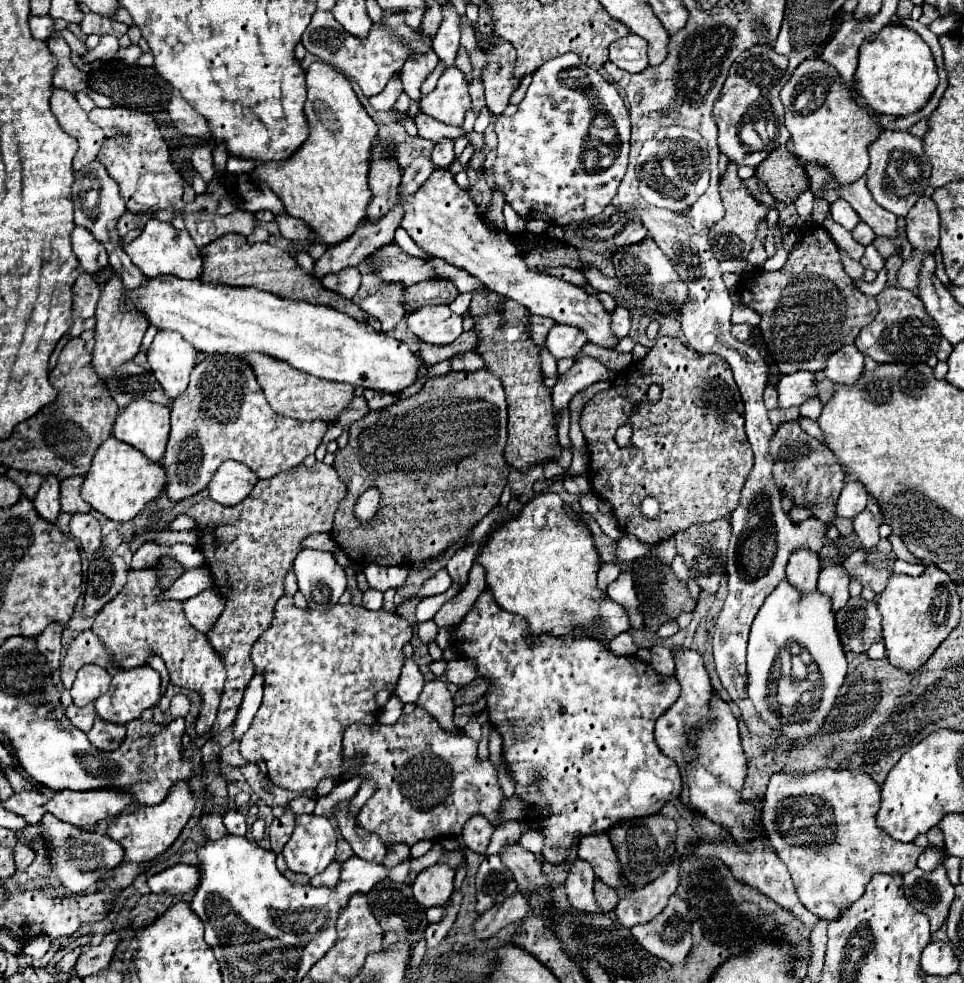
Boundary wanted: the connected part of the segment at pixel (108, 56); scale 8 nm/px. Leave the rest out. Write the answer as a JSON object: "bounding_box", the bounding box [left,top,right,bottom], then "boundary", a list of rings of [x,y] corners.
{"bounding_box":[82,35,119,63],"boundary":[[[108,35],[102,37],[105,38],[104,44],[102,44],[100,40],[96,48],[82,57],[82,61],[84,61],[84,63],[91,63],[94,60],[101,60],[103,62],[114,60],[116,58],[116,52],[119,49],[119,45],[115,40],[110,39],[110,37],[111,36]]]}

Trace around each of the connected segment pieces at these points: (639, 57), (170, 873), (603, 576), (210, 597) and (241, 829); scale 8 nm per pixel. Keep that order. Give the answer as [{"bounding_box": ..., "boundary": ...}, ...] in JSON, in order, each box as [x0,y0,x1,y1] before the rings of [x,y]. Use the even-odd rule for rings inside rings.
[{"bounding_box":[610,35,648,73],"boundary":[[[628,35],[610,45],[610,61],[628,73],[644,71],[648,63],[646,41],[638,35]]]},{"bounding_box":[148,865,200,895],"boundary":[[[172,865],[152,877],[148,877],[148,885],[154,893],[166,893],[166,895],[180,895],[190,889],[196,889],[196,883],[200,879],[198,867],[192,865]]]},{"bounding_box":[598,563,620,593],"boundary":[[[604,563],[602,569],[598,571],[598,589],[606,593],[606,587],[620,575],[620,565],[618,563]]]},{"bounding_box":[184,589,224,633],"boundary":[[[206,589],[194,595],[192,599],[184,601],[184,615],[190,621],[190,625],[196,627],[200,633],[212,627],[216,615],[220,615],[222,609],[224,609],[224,599],[220,599],[220,595],[216,595],[214,589]]]},{"bounding_box":[224,811,246,837],"boundary":[[[228,811],[224,817],[224,825],[230,835],[240,835],[240,837],[246,835],[246,821],[244,815],[240,815],[238,811]]]}]

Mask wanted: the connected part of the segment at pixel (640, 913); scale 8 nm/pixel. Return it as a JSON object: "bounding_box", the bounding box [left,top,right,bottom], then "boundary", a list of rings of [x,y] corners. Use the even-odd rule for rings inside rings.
{"bounding_box":[614,863,678,927],"boundary":[[[678,863],[666,867],[660,879],[654,879],[642,889],[636,889],[622,897],[614,909],[618,923],[624,927],[634,927],[638,923],[648,923],[648,919],[656,917],[662,907],[668,903],[668,897],[678,887]]]}

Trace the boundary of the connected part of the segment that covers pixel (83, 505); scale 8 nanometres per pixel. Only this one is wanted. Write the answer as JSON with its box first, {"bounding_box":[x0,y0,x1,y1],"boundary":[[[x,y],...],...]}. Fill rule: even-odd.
{"bounding_box":[60,475,92,513],"boundary":[[[82,475],[68,477],[60,481],[60,503],[64,513],[86,513],[92,507],[80,497],[80,483],[84,481]]]}

